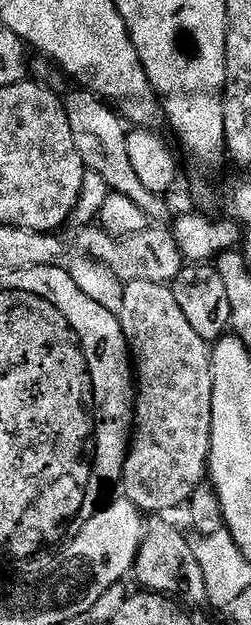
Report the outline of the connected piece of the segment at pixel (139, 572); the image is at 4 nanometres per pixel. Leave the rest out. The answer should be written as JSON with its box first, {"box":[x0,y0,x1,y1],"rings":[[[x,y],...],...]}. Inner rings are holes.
{"box":[134,524,207,605],"rings":[[[156,524],[147,529],[140,553],[136,555],[134,576],[141,580],[147,591],[167,594],[181,605],[203,605],[207,601],[206,583],[203,581],[202,569],[195,557],[195,550],[172,524]]]}

